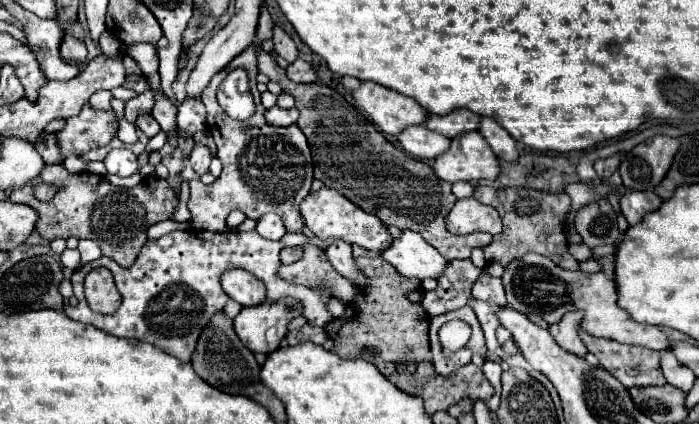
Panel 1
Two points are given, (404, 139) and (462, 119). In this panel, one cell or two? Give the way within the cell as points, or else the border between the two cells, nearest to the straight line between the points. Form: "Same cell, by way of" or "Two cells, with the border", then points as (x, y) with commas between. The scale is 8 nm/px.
Two cells, with the border (425, 125), (429, 130), (438, 132), (451, 139)

